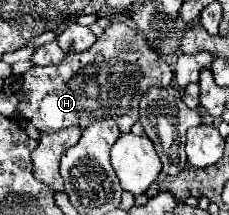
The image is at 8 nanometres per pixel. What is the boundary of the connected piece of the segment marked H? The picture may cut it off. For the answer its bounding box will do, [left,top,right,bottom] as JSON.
[18,22,174,132]

